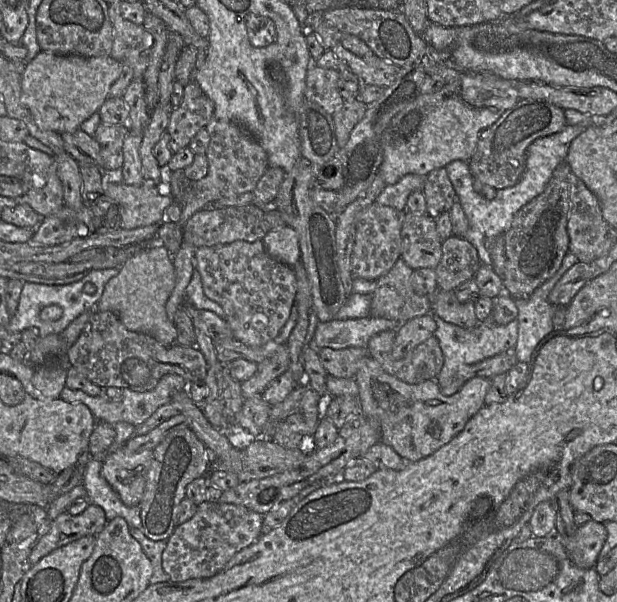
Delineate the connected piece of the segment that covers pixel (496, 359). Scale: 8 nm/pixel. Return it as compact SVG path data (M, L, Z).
M510 349L478 363L464 365L450 379L449 385L440 387L440 391L445 396L451 396L471 378L484 377L492 379L496 375L507 373L517 362L515 349Z

